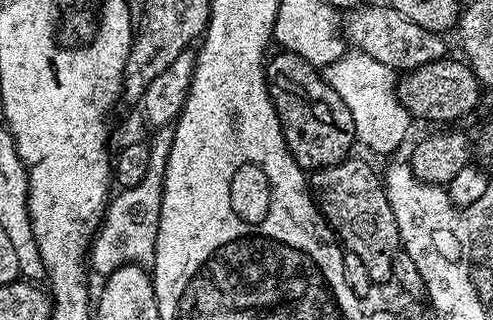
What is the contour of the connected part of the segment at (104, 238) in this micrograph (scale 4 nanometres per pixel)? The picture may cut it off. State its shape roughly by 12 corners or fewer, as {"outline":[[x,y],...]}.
{"outline":[[171,125],[150,168],[109,201],[90,247],[100,276],[156,259]]}

